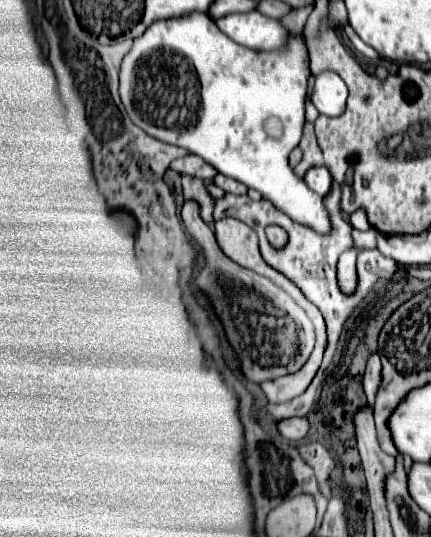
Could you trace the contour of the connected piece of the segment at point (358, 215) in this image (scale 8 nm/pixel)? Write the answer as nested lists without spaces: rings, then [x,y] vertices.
[[[357,209],[357,211],[351,213],[351,225],[353,225],[355,229],[361,229],[361,231],[369,231],[369,229],[371,229],[371,225],[369,225],[367,215],[365,215],[363,209]]]

